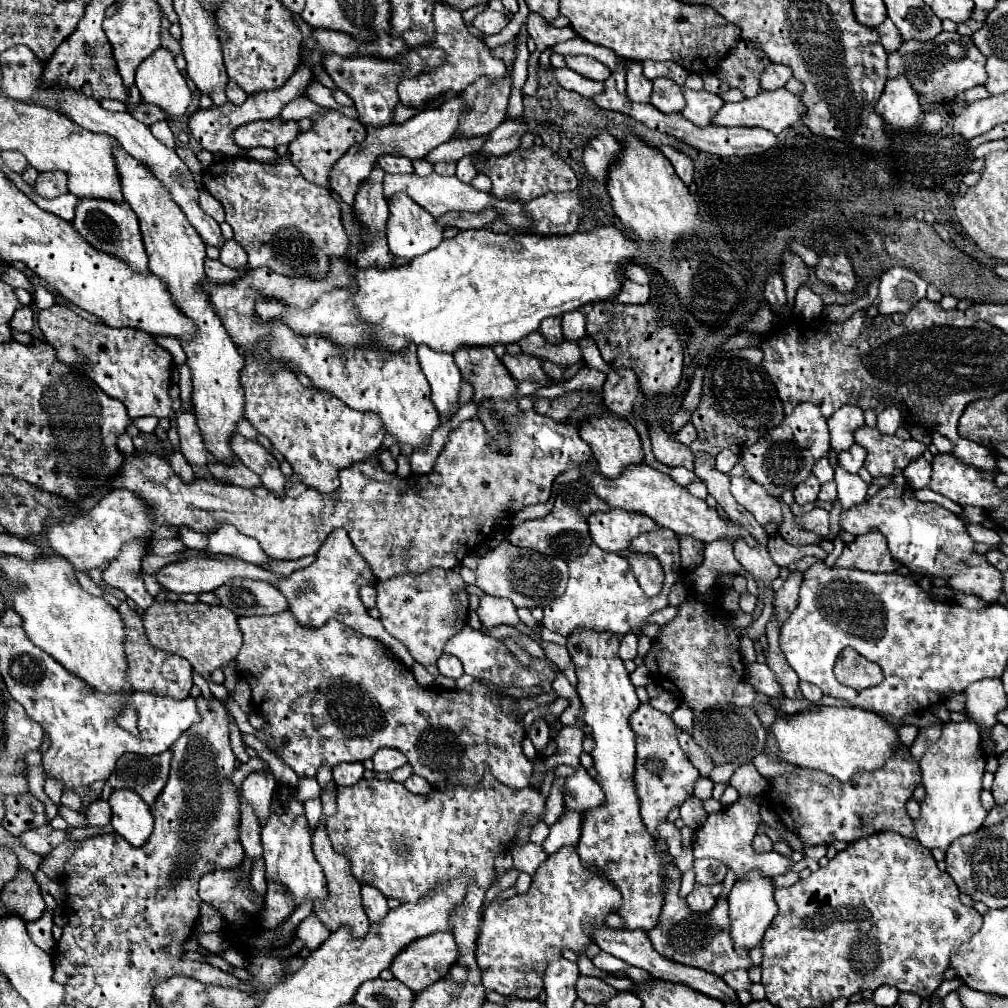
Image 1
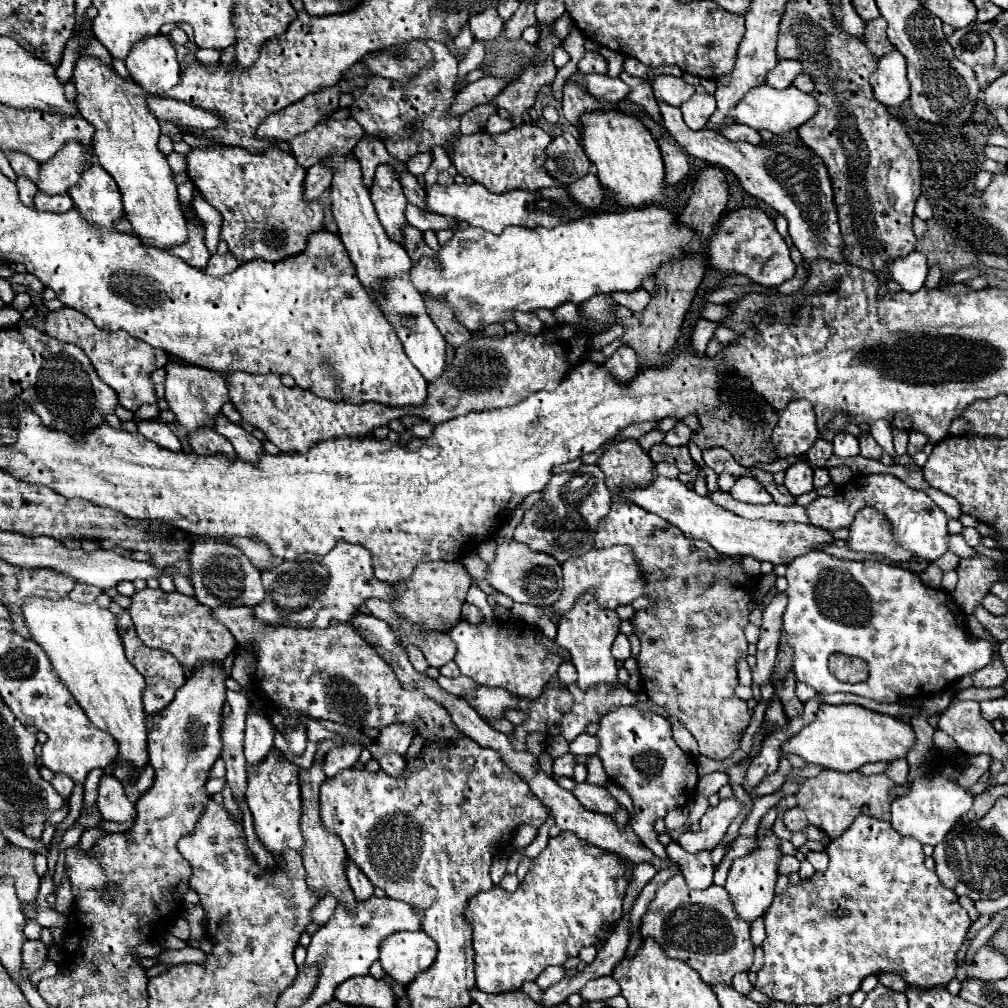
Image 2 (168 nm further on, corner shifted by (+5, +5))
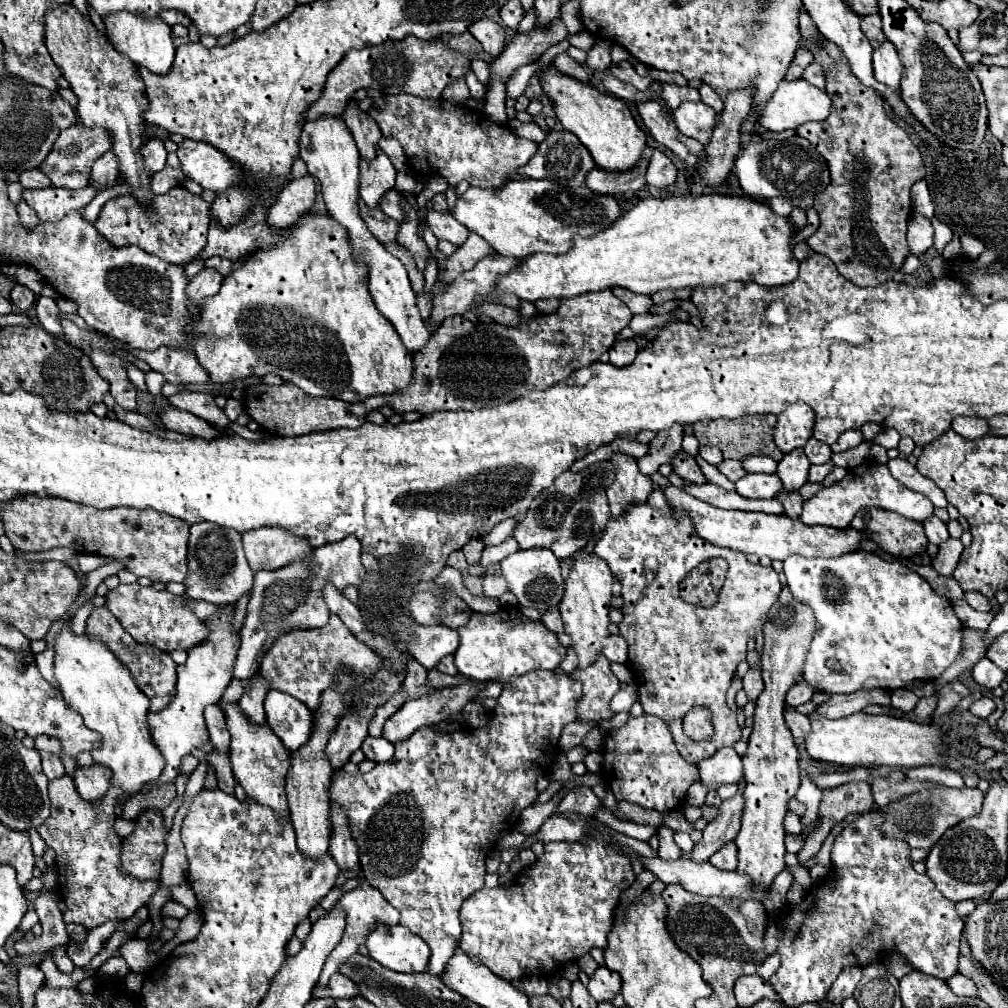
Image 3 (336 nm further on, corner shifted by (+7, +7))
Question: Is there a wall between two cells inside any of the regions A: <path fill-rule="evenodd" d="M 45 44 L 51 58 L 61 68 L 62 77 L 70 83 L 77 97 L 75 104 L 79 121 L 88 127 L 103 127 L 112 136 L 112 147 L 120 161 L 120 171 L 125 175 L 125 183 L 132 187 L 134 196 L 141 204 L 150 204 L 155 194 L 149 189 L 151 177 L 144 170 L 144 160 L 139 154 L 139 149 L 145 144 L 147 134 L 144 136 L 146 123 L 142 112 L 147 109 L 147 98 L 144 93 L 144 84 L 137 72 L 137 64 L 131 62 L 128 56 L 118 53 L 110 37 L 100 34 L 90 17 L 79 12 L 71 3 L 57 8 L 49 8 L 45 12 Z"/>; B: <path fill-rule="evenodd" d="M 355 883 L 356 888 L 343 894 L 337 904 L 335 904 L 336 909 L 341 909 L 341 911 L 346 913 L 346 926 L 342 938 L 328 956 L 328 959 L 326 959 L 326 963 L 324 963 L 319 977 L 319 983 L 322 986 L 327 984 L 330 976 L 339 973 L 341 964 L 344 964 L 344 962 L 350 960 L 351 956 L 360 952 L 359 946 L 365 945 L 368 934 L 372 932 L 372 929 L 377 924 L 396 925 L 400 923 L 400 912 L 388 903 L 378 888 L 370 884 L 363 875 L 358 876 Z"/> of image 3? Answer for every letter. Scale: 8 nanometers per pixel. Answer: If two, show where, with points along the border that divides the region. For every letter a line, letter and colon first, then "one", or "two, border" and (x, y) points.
A: one
B: one

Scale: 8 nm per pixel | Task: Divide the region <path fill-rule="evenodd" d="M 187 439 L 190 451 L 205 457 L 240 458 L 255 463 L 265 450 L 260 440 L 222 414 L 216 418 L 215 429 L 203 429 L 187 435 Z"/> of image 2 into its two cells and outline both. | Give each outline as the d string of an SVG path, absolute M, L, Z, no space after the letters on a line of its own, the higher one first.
M226 416L216 418L215 432L221 434L234 447L237 458L244 462L255 463L260 460L264 446L254 435L246 432L240 424L232 423Z
M203 429L202 432L193 433L187 435L187 439L189 441L190 451L198 454L199 456L205 457L225 457L225 458L237 458L236 451L234 451L234 447L228 441L228 439L224 438L221 434L217 434L215 429Z

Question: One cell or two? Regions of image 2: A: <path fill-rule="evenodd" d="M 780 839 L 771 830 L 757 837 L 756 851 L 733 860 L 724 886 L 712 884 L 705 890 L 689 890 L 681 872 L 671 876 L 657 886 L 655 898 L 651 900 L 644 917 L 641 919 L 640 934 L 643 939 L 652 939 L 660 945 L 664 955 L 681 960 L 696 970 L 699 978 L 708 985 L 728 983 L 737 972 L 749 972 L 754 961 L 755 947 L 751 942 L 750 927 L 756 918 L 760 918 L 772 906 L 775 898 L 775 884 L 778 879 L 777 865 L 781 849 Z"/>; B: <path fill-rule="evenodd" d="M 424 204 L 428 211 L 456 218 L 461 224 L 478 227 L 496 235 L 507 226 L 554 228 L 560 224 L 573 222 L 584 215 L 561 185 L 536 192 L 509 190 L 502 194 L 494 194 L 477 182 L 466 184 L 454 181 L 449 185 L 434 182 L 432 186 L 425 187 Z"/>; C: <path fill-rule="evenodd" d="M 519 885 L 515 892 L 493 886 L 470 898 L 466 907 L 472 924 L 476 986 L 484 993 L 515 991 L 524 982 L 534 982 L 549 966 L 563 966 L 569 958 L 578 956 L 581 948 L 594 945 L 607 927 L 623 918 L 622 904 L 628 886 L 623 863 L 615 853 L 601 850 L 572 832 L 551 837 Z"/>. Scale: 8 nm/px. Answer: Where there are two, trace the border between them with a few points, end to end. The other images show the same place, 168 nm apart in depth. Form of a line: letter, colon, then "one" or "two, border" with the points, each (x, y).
A: two, border (722, 887), (729, 896), (735, 914), (749, 924)
B: one
C: one

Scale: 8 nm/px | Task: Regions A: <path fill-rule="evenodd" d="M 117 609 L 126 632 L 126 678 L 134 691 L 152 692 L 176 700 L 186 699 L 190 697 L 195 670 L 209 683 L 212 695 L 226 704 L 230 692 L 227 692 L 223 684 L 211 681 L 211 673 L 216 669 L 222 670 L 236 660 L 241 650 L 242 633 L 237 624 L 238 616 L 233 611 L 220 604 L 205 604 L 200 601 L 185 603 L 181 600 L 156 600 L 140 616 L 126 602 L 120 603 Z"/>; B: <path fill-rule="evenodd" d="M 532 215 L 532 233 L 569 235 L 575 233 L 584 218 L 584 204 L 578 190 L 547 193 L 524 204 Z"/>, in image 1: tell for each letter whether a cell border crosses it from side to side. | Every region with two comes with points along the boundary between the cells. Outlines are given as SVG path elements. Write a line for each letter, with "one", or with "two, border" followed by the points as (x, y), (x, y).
A: two, border (140, 615), (146, 639), (156, 648), (179, 654), (194, 669)
B: one

